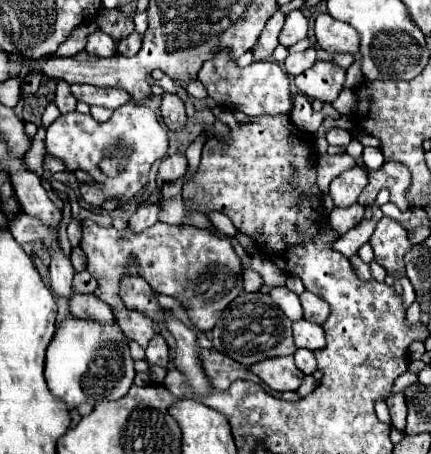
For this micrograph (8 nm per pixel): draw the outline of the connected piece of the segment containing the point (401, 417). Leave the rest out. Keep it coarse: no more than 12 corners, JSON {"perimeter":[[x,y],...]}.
{"perimeter":[[403,393],[389,395],[391,427],[405,433],[407,407]]}

